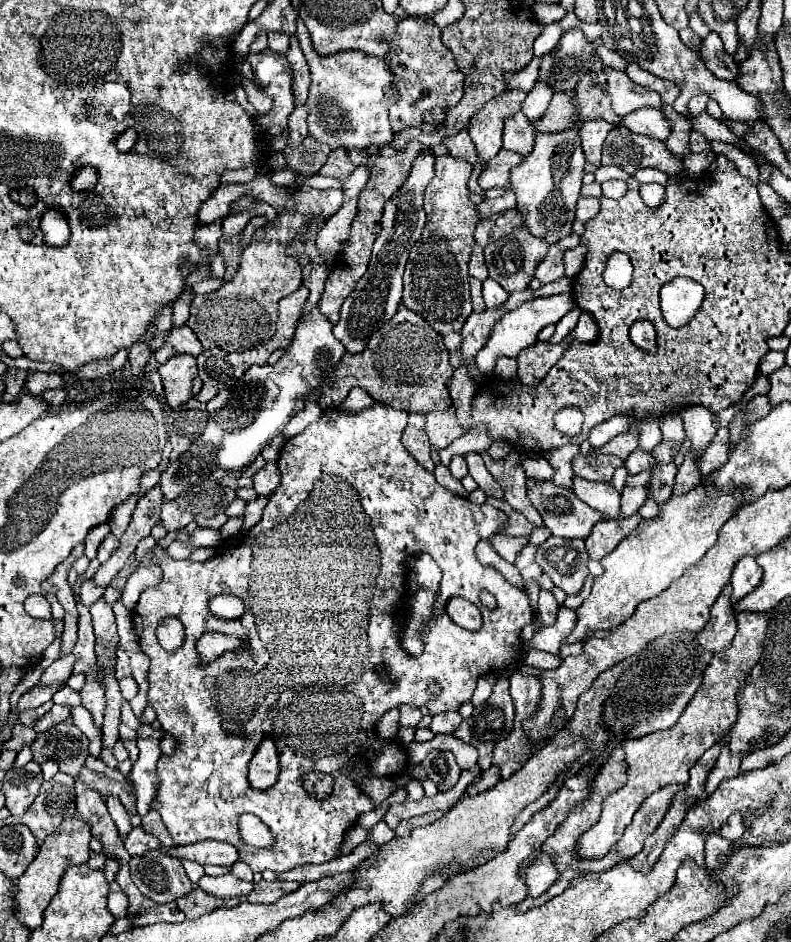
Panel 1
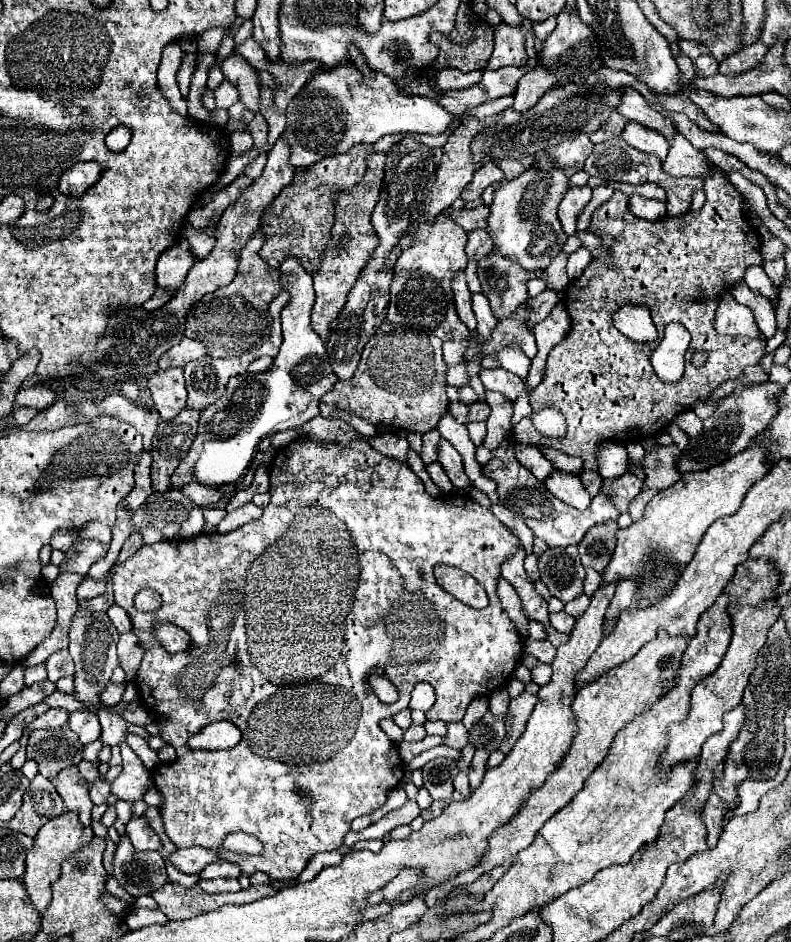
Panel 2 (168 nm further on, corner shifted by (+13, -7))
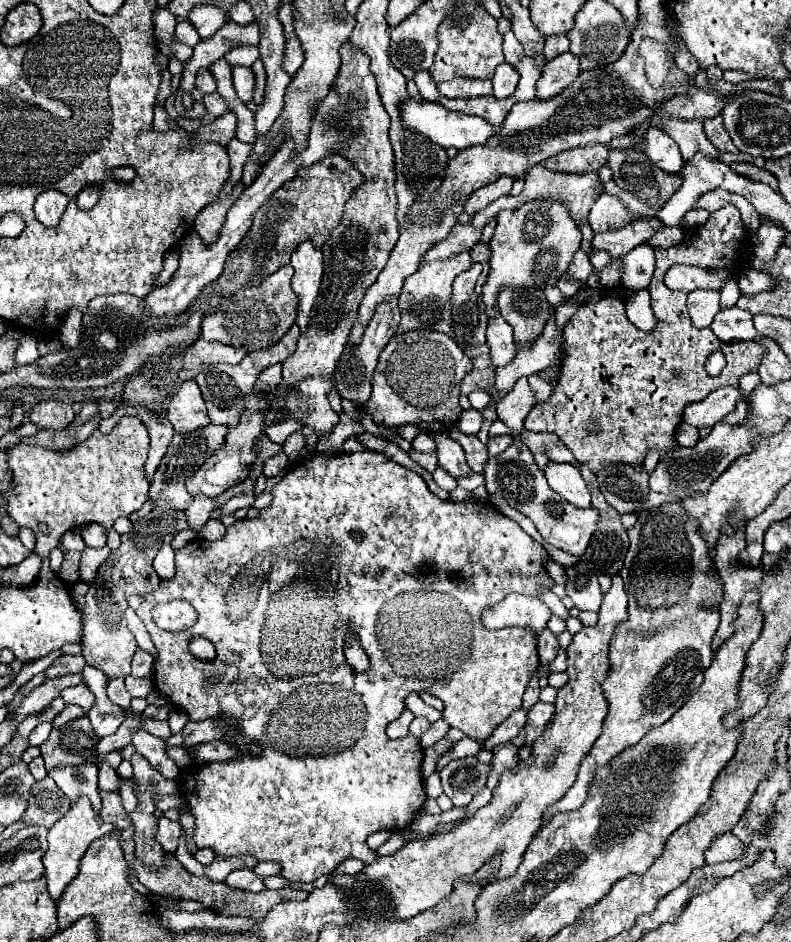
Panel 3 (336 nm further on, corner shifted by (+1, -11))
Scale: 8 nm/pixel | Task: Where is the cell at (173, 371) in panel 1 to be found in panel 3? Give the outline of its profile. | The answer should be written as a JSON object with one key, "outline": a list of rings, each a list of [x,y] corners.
{"outline":[[[195,380],[183,382],[179,386],[179,390],[173,394],[173,398],[169,402],[167,418],[173,424],[175,432],[179,432],[179,434],[193,432],[211,422],[207,416],[205,402],[201,398],[201,390]]]}

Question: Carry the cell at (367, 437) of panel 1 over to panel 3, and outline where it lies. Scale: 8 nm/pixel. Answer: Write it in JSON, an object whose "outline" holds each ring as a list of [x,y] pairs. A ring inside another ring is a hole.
{"outline":[[[361,450],[361,452],[355,452],[355,454],[343,454],[343,456],[315,454],[315,456],[299,462],[293,470],[289,470],[271,488],[271,494],[273,494],[273,500],[267,508],[259,510],[259,518],[237,520],[233,526],[227,528],[227,534],[217,542],[207,542],[207,540],[195,538],[185,548],[177,550],[175,552],[175,564],[177,564],[175,576],[171,580],[161,580],[159,588],[153,590],[151,594],[147,594],[145,602],[137,608],[137,616],[145,624],[155,648],[159,650],[159,658],[155,660],[155,688],[161,694],[165,692],[165,696],[175,706],[183,708],[189,714],[191,720],[215,718],[219,722],[231,724],[233,728],[227,734],[229,740],[233,740],[237,734],[243,734],[245,740],[257,742],[263,748],[261,756],[257,756],[257,758],[241,754],[241,760],[235,760],[235,762],[213,762],[213,764],[207,764],[203,768],[185,770],[183,782],[181,782],[181,788],[183,788],[181,794],[183,794],[187,806],[191,808],[191,812],[195,816],[195,834],[193,834],[193,838],[195,838],[197,846],[199,848],[213,848],[217,852],[217,858],[251,854],[257,860],[275,860],[283,868],[281,870],[283,878],[299,880],[299,882],[313,882],[319,876],[331,874],[347,858],[357,858],[363,864],[373,864],[373,860],[377,860],[379,854],[367,846],[367,836],[373,834],[373,832],[379,832],[379,830],[407,828],[415,820],[417,812],[421,812],[421,808],[425,806],[427,796],[425,796],[423,778],[421,778],[423,748],[419,744],[419,739],[410,734],[404,737],[404,741],[391,740],[385,734],[389,722],[397,720],[403,714],[405,696],[409,692],[429,692],[429,694],[441,698],[443,704],[445,704],[443,718],[449,722],[449,726],[459,728],[461,732],[465,732],[467,736],[471,736],[475,740],[487,740],[493,734],[493,730],[511,716],[511,712],[521,708],[523,692],[525,692],[531,676],[539,670],[537,634],[531,628],[487,630],[481,622],[481,610],[485,606],[499,604],[509,592],[519,592],[519,594],[525,594],[525,596],[537,596],[537,588],[541,584],[545,584],[545,588],[551,588],[553,580],[547,578],[547,570],[545,570],[545,562],[551,560],[551,558],[539,542],[535,542],[517,522],[509,520],[497,508],[493,508],[491,502],[439,500],[435,494],[429,492],[425,480],[419,474],[415,474],[415,472],[399,466],[397,462],[385,458],[383,454],[377,454],[377,452],[371,452],[371,450]],[[351,532],[359,532],[361,542],[355,542],[351,538]],[[325,542],[333,542],[333,548],[329,548],[329,552],[325,552],[325,548],[321,548],[321,544],[325,544]],[[423,562],[433,564],[431,572],[421,572],[419,570],[419,564],[423,564]],[[323,564],[329,564],[331,572],[341,576],[341,588],[345,588],[345,604],[341,604],[341,616],[337,616],[337,628],[333,628],[333,668],[325,668],[325,672],[313,672],[313,676],[297,676],[297,680],[281,680],[281,678],[273,676],[273,672],[269,672],[269,668],[265,668],[265,660],[261,660],[261,648],[257,648],[257,644],[261,644],[261,630],[265,630],[265,616],[261,616],[261,612],[233,610],[231,606],[227,606],[225,588],[229,588],[229,584],[237,584],[239,580],[245,580],[247,576],[261,576],[261,592],[265,592],[265,596],[269,596],[269,592],[277,592],[277,588],[285,588],[289,582],[309,582],[313,578],[323,578]],[[175,598],[187,600],[199,614],[197,624],[191,626],[189,630],[181,632],[181,634],[161,630],[151,618],[151,608],[153,606],[163,604],[165,600],[175,600]],[[347,628],[351,628],[359,636],[363,650],[369,654],[371,668],[365,674],[357,674],[345,660],[343,644],[345,644],[345,630]],[[195,636],[207,638],[215,646],[215,650],[217,650],[215,660],[211,660],[211,662],[197,660],[195,656],[189,654],[189,640],[195,638]]]}

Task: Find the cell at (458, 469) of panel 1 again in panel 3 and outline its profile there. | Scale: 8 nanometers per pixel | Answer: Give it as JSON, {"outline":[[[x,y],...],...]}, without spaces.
{"outline":[[[437,468],[437,470],[433,472],[433,480],[437,482],[439,488],[443,488],[443,490],[447,490],[447,492],[451,492],[451,490],[457,488],[457,480],[455,480],[453,476],[449,476],[449,472],[445,472],[443,468]]]}

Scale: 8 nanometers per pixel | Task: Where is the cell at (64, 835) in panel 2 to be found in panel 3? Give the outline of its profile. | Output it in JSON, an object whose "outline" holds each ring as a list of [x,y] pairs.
{"outline":[[[81,796],[71,808],[69,812],[57,820],[53,824],[53,828],[49,830],[49,848],[43,856],[43,864],[45,864],[45,878],[47,878],[47,890],[49,894],[53,896],[53,900],[59,900],[59,896],[63,894],[65,886],[79,874],[79,860],[83,858],[85,850],[89,848],[89,844],[99,838],[99,836],[105,836],[113,830],[115,826],[113,824],[107,824],[101,820],[101,816],[93,810],[91,802],[87,796]]]}

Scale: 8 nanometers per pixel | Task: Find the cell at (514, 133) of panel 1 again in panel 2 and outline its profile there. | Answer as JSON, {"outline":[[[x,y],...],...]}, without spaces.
{"outline":[[[527,156],[527,158],[521,158],[521,160],[515,160],[515,158],[509,158],[509,160],[495,160],[499,164],[499,168],[505,172],[507,180],[519,176],[521,172],[525,172],[533,162],[535,158],[533,156]]]}

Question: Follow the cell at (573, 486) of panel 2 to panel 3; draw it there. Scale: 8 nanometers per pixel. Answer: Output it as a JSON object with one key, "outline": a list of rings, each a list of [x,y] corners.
{"outline":[[[547,462],[545,466],[545,478],[549,486],[561,494],[567,502],[571,502],[577,508],[587,508],[591,506],[591,496],[585,488],[585,482],[579,474],[579,470],[571,464],[557,464],[557,462]]]}

